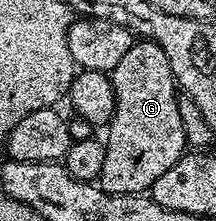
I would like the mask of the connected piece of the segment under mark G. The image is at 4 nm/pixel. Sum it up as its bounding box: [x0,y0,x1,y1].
[97,39,188,193]

